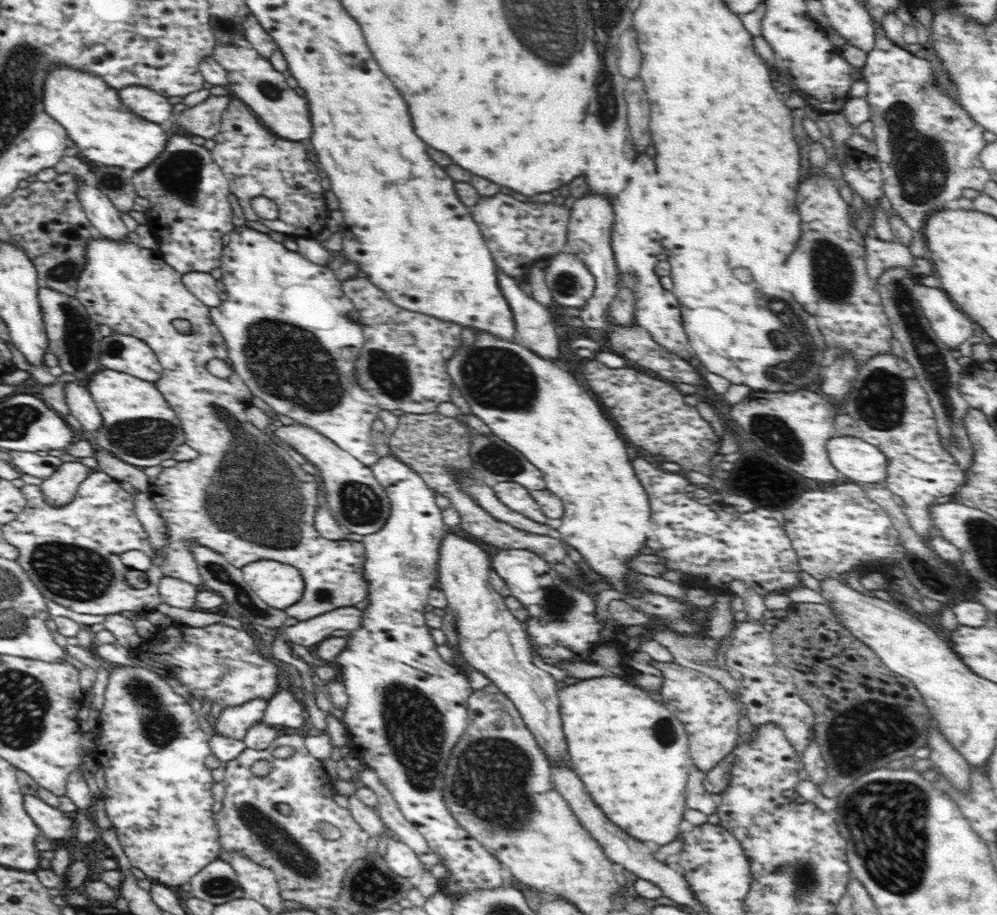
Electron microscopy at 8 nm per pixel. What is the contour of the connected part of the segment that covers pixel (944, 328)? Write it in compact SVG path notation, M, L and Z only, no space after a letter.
M917 285L914 296L923 316L930 321L933 332L947 347L957 349L956 346L974 336L972 320L962 314L942 290Z

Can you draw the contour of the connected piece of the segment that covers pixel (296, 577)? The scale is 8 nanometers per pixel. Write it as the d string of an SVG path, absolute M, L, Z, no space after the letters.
M262 560L241 568L243 578L258 597L272 608L286 610L302 598L305 584L300 571L283 562Z

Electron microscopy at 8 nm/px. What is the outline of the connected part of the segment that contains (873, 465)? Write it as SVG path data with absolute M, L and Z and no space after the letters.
M840 436L827 442L830 463L850 482L858 484L883 484L888 462L873 444L861 438Z

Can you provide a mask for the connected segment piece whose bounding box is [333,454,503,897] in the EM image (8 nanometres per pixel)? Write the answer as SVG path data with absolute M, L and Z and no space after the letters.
M391 454L386 456L382 455L379 462L371 467L374 476L377 481L384 487L388 498L390 499L390 516L386 520L386 525L378 532L372 535L367 535L362 538L363 545L365 546L365 561L363 562L363 578L367 582L367 599L368 605L361 611L361 623L356 630L350 631L350 635L347 636L347 645L342 649L340 654L336 655L334 663L338 666L340 671L341 680L345 686L345 693L348 697L347 707L343 710L343 722L346 723L346 731L349 734L349 738L354 742L354 746L363 752L358 754L360 760L364 760L364 764L370 765L376 775L380 777L382 785L386 785L386 789L392 793L395 800L395 804L398 806L404 818L411 822L415 826L420 834L426 839L428 846L432 851L436 852L438 856L444 860L443 864L450 870L450 877L438 881L439 889L443 894L456 897L459 894L465 893L467 890L473 888L474 890L482 890L482 888L502 887L503 880L501 878L501 864L490 853L478 844L475 838L472 838L466 830L464 830L459 824L454 824L454 818L450 816L450 812L446 810L446 805L442 802L442 784L444 784L444 770L446 770L446 762L450 758L450 752L454 748L454 744L460 740L461 735L465 734L465 730L469 726L469 697L475 691L472 689L468 678L465 674L460 672L461 669L456 670L452 668L452 664L444 662L444 660L438 655L436 651L436 642L430 635L430 627L426 623L425 615L426 606L429 602L429 592L436 588L438 572L438 559L439 548L446 532L450 530L448 526L442 521L442 509L436 505L434 500L434 490L430 489L425 483L425 480L414 470L403 464L399 459Z

